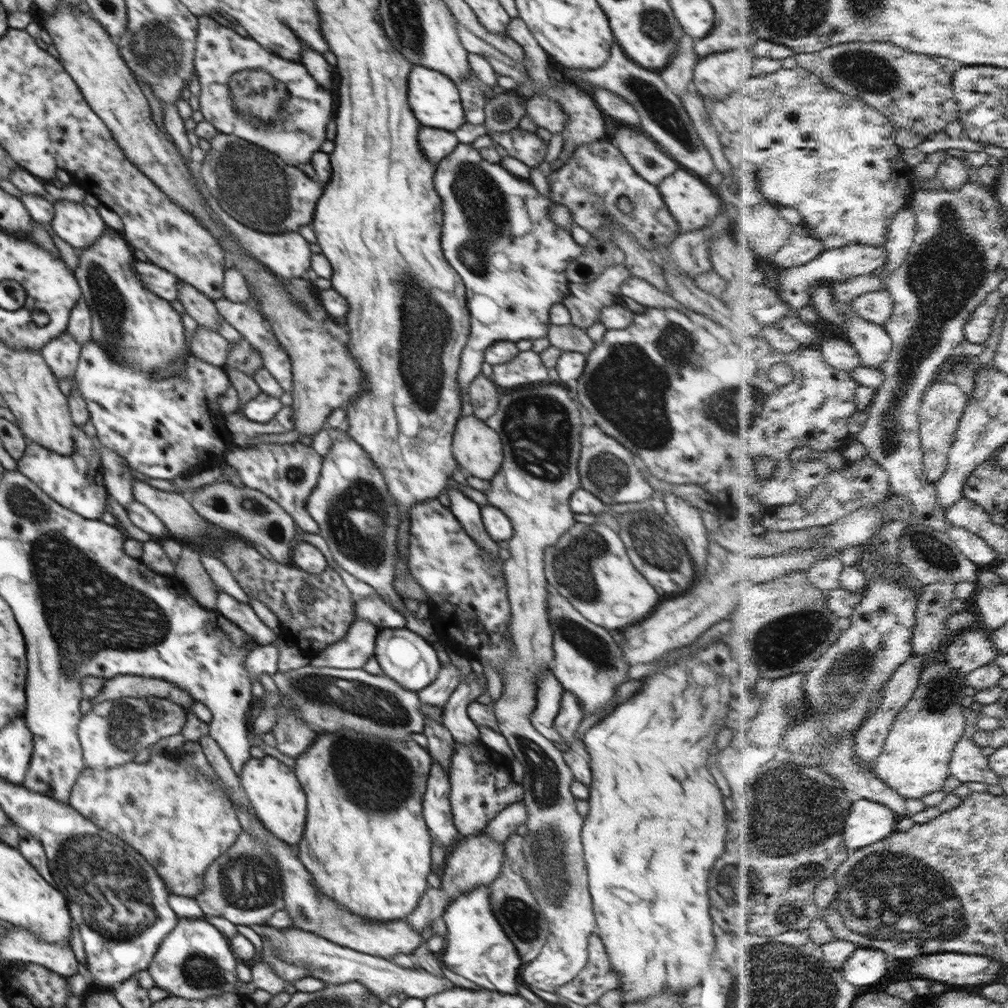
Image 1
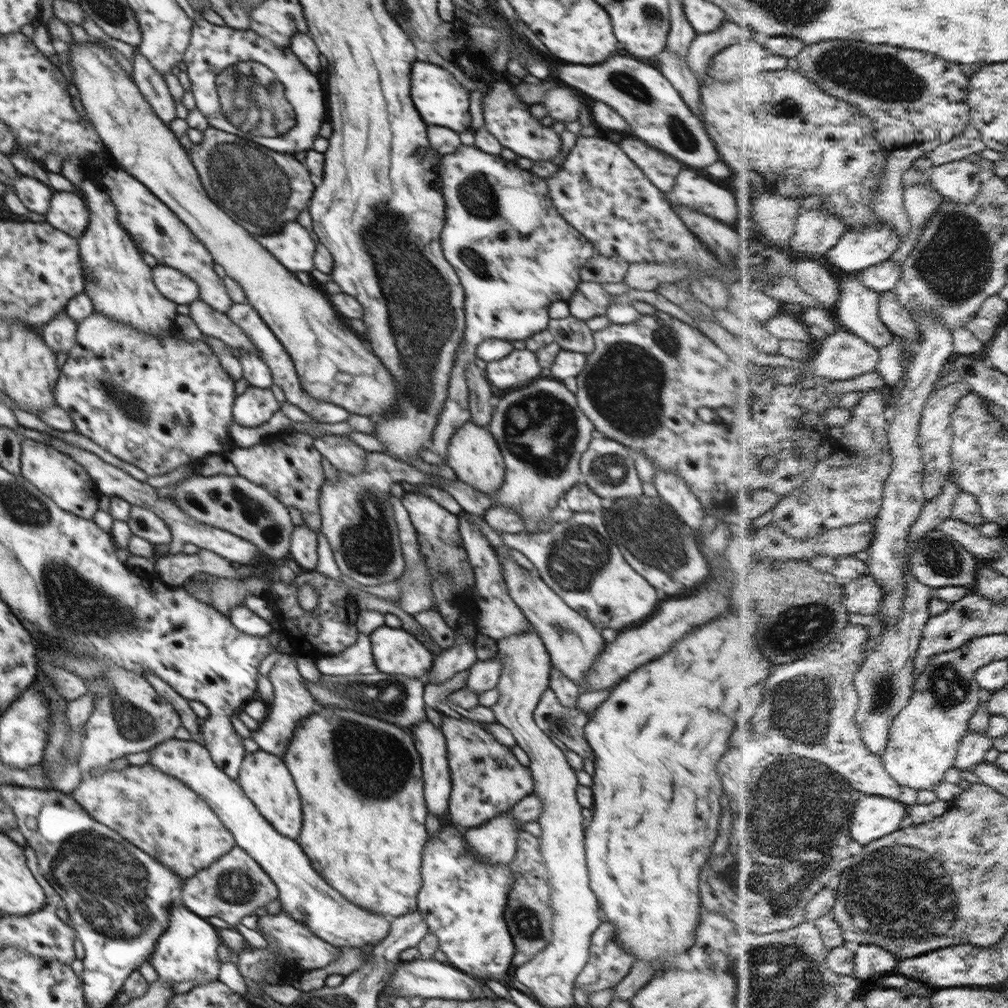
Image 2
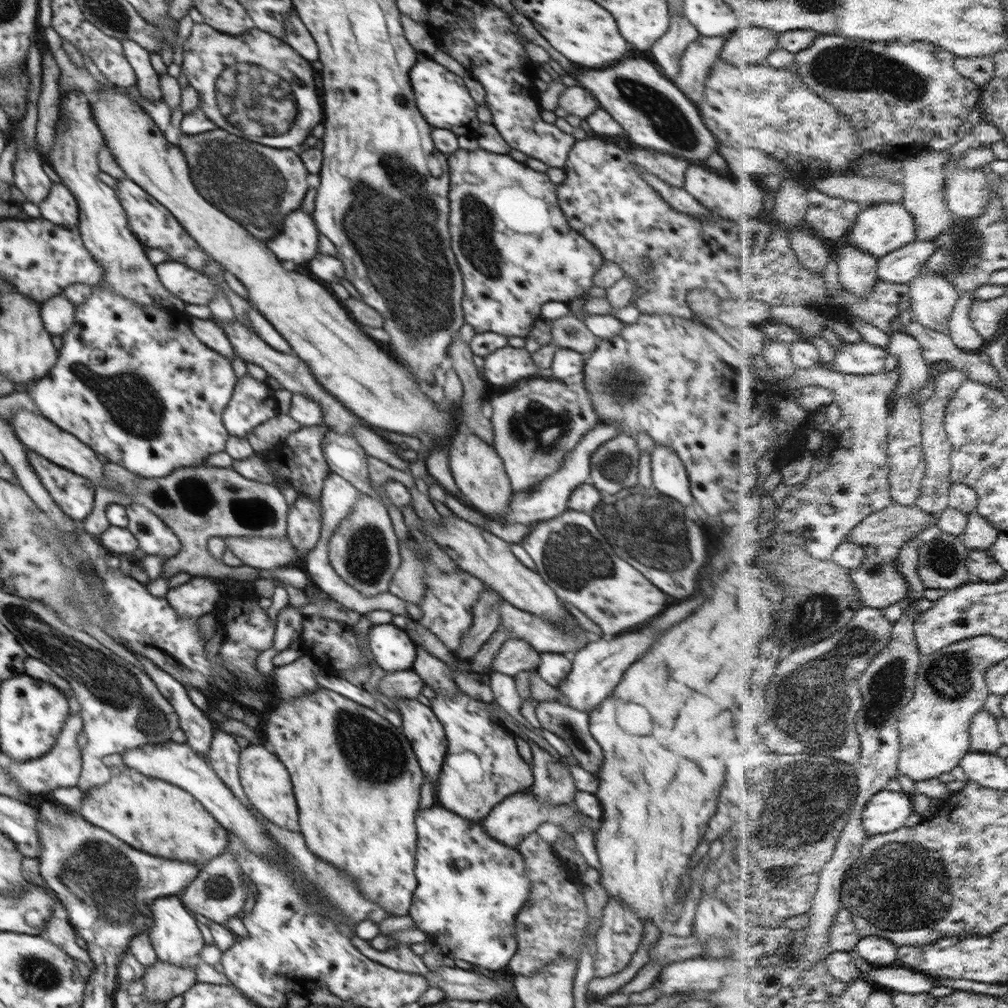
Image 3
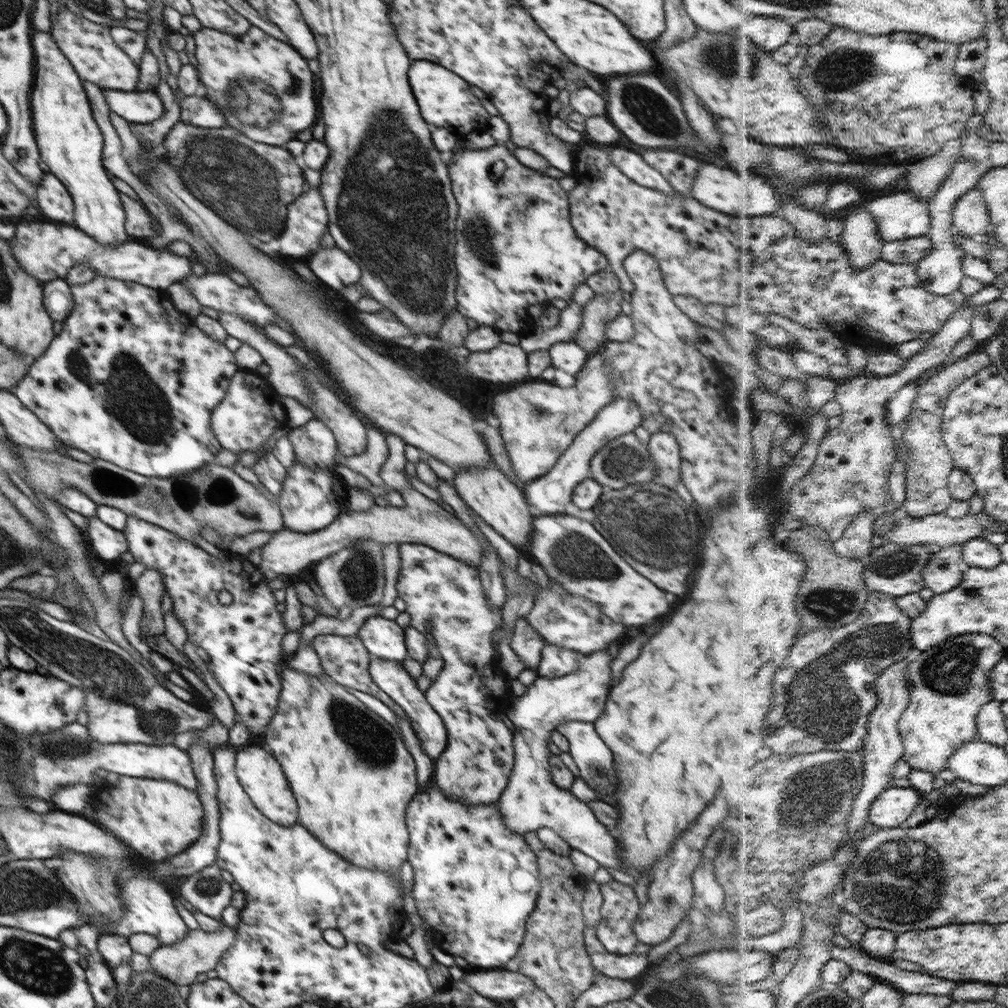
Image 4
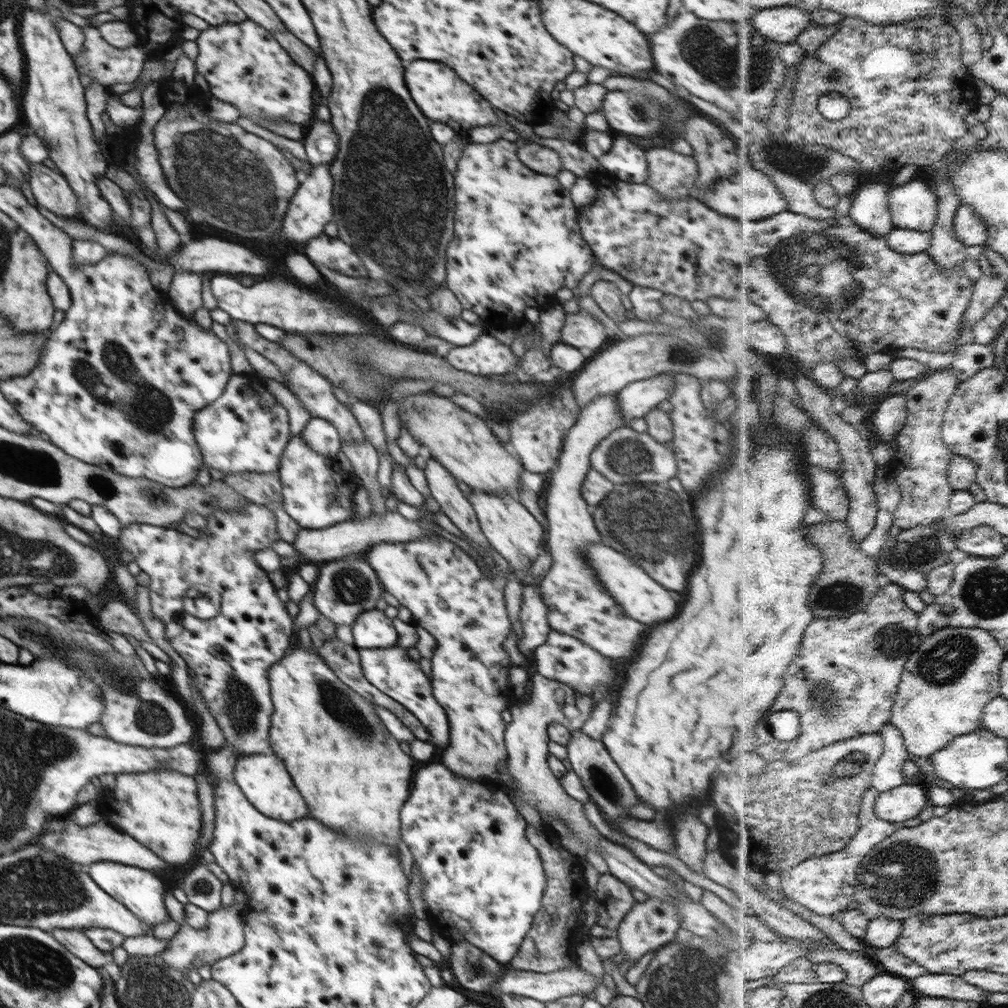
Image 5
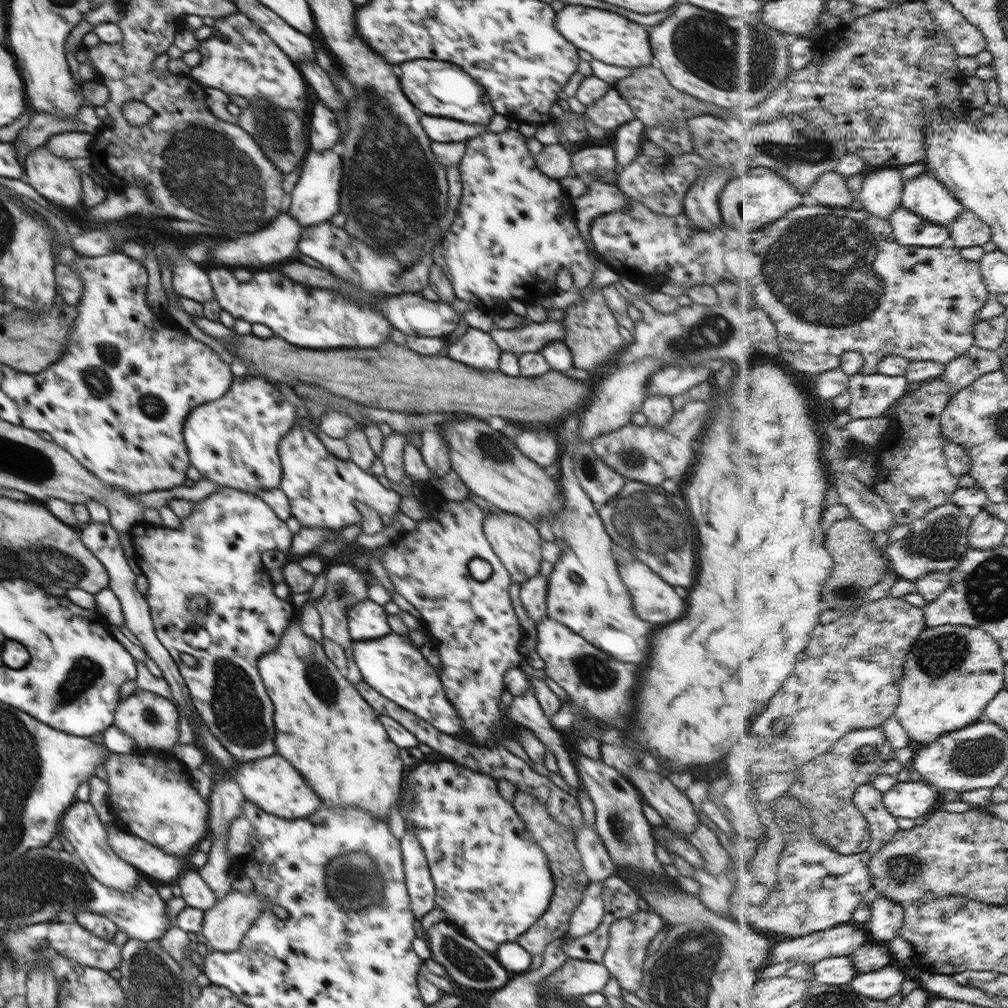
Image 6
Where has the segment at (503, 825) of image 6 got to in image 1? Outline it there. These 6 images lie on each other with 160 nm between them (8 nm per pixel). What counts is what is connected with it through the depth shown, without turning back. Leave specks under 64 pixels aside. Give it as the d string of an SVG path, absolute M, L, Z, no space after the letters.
M481 884L457 896L446 907L442 918L447 927L442 956L444 966L468 978L481 989L502 994L516 994L518 992L516 978L520 975L524 963L492 912L489 885Z

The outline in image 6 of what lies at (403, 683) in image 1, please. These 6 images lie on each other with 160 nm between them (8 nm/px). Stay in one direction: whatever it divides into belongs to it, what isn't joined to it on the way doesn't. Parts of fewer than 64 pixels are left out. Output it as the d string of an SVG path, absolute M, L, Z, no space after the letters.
M371 599L353 604L345 611L352 642L374 640L391 633L387 612Z

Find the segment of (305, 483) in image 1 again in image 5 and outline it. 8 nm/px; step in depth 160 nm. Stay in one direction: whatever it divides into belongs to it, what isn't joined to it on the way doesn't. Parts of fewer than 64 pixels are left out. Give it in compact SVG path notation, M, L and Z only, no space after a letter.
M312 417L302 432L302 439L314 452L335 459L342 442L337 428L327 420Z

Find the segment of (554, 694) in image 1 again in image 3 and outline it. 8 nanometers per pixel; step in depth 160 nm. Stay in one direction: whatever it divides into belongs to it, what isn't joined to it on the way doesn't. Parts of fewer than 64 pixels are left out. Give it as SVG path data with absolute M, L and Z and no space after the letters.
M537 702L535 707L536 717L538 717L541 727L564 740L566 746L572 751L574 758L579 762L578 765L597 777L597 772L603 766L604 755L602 747L589 731L589 714L574 710L574 708L564 706L559 702Z

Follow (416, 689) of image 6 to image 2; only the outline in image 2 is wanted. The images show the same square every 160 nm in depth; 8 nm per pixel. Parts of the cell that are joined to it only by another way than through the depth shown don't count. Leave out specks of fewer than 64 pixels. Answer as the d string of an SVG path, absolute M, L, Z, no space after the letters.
M428 718L410 730L421 756L427 812L442 819L448 816L452 787L445 736L440 727L432 725Z

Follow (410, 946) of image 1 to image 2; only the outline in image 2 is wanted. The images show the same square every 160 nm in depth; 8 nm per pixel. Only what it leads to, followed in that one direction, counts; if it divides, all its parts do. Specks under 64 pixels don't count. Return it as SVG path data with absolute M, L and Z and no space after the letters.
M171 738L150 750L148 764L154 765L168 776L174 776L174 779L180 780L190 790L194 790L210 805L233 834L235 843L250 854L266 874L269 874L277 886L281 908L294 921L306 925L316 936L339 948L341 946L363 948L367 945L374 947L388 936L392 919L352 904L332 888L314 870L298 841L282 836L282 833L279 833L261 812L258 812L237 782L218 768L204 744L196 740Z

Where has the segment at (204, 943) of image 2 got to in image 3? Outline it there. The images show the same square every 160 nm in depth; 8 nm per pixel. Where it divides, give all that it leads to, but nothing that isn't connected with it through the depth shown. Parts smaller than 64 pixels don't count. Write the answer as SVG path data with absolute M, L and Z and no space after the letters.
M177 895L157 898L151 911L156 925L149 932L149 938L157 958L174 966L194 966L195 969L201 962L199 954L203 950L204 938L192 912L187 910Z

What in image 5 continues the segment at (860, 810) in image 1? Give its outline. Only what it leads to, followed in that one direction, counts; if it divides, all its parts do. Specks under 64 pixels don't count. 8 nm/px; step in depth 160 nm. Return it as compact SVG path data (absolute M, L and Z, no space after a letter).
M904 784L889 792L881 794L877 802L877 811L884 820L902 824L922 814L922 810L930 804L930 792L922 786Z

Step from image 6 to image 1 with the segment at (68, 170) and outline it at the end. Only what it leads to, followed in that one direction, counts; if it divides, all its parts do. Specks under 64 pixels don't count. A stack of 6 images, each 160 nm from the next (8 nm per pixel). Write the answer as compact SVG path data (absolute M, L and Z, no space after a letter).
M70 201L53 203L54 218L50 224L56 237L72 245L74 250L84 250L94 245L109 228L97 208Z

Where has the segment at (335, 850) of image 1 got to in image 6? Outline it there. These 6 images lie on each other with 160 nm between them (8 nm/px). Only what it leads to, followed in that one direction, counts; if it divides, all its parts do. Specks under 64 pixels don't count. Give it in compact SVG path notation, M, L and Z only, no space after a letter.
M291 620L274 651L258 659L258 672L274 708L274 724L278 732L290 738L276 738L276 754L280 754L298 768L310 788L318 794L328 808L357 806L380 820L386 820L390 808L402 801L402 772L404 763L377 713L366 703L364 697L325 654L320 641L314 641L300 628L299 621Z

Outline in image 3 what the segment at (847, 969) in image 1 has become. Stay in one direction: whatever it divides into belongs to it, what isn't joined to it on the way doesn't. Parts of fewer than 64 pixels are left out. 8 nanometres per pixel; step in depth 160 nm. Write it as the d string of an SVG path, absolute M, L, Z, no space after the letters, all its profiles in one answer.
M874 935L862 939L856 951L871 965L886 967L898 964L899 946L892 940Z

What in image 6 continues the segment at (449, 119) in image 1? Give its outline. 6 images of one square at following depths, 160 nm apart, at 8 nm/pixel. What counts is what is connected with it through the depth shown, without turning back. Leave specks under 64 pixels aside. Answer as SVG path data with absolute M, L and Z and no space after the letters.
M408 60L400 63L402 74L400 82L402 92L408 96L408 100L420 108L428 116L442 116L442 118L452 118L468 124L488 124L490 118L496 114L490 98L486 96L484 88L474 82L462 68L456 68L454 64L440 62L440 60Z

